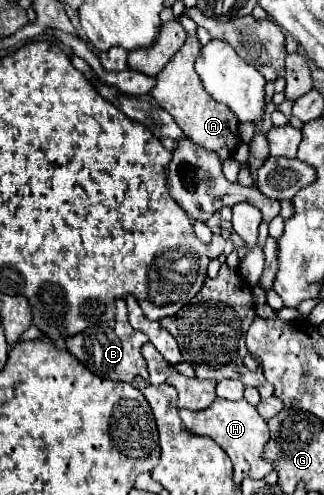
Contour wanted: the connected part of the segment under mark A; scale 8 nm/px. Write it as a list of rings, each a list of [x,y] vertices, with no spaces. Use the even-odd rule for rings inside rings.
[[[188,35],[184,47],[176,53],[176,57],[156,75],[156,87],[150,91],[150,95],[156,99],[156,103],[166,109],[178,127],[184,131],[186,137],[190,137],[196,145],[216,151],[220,159],[228,159],[234,155],[234,149],[240,145],[240,131],[238,131],[238,119],[224,107],[222,103],[216,103],[208,93],[204,93],[204,87],[200,83],[200,77],[194,71],[194,61],[200,53],[202,45],[196,35]]]

